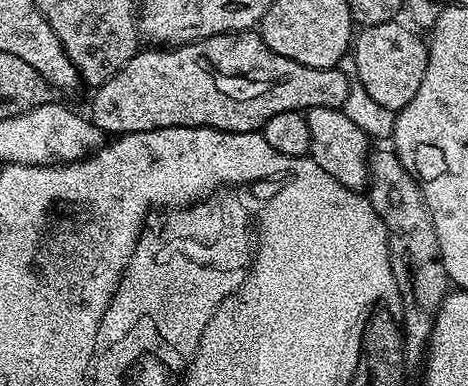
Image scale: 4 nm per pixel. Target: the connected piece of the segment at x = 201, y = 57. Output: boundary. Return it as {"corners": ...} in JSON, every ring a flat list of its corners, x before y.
{"corners":[[257,32,221,33,208,39,192,41,188,45,143,48,135,57,128,59,128,63,124,63,124,67,120,67,120,71,116,71,116,75,112,75,112,79,108,79,103,85,97,86,93,90,94,98,90,101,88,117,89,120,93,121,94,126,102,130,103,134,106,135,139,133,140,131,152,131,164,127,208,127,209,129,219,129,219,131,228,131,229,133,256,133,261,130,263,125,268,123,268,119,272,119,272,115,296,113,307,109,315,109,316,107,341,109,343,103,348,99,350,82,351,78,347,77,341,68,317,69,316,67,304,67,304,63,296,63,292,59,284,59,284,55,276,55,276,51,269,49,264,43,264,39]]}

